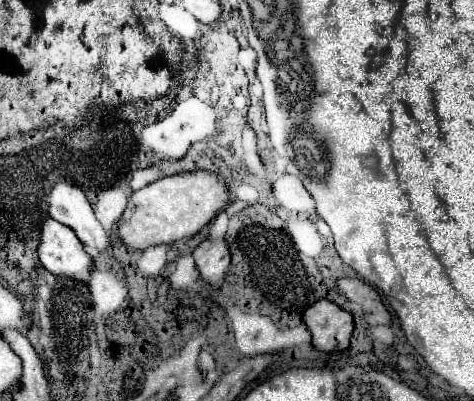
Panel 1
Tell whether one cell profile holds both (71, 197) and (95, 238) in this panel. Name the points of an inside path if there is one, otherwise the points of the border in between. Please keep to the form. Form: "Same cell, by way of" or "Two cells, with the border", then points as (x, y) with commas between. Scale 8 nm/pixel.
Same cell, by way of (85, 218)

